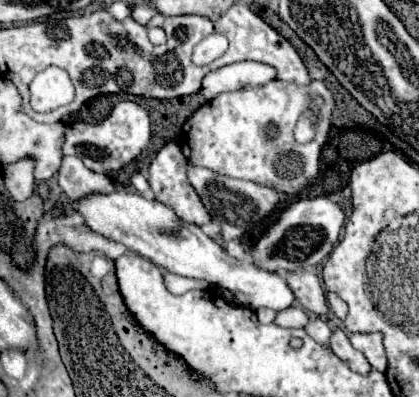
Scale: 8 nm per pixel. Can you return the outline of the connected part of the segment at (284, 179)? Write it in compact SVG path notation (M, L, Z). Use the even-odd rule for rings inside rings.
M271 80L255 88L223 92L203 104L183 124L179 142L183 156L195 166L203 166L225 176L251 180L283 194L295 194L307 184L307 180L318 176L319 154L329 134L333 108L333 96L319 80L313 80L309 86ZM311 96L323 98L315 124L315 138L307 144L297 144L293 138L293 128L299 116L307 110Z

